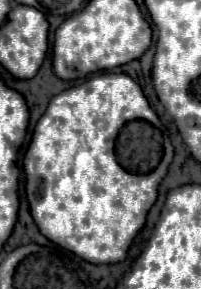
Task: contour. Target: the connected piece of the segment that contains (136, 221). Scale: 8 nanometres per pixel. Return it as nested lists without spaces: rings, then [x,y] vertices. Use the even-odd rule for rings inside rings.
[[[105,72],[91,76],[79,86],[73,86],[55,98],[51,98],[47,112],[37,122],[31,144],[27,148],[23,168],[27,176],[27,200],[31,206],[33,220],[39,230],[55,244],[65,246],[65,250],[75,252],[83,260],[91,264],[115,264],[125,260],[127,250],[137,236],[137,232],[145,226],[147,212],[157,198],[157,188],[168,172],[174,157],[174,148],[170,134],[163,130],[163,160],[151,174],[131,174],[117,164],[115,158],[115,138],[125,122],[146,120],[153,126],[163,128],[157,114],[153,112],[141,86],[125,72]]]

